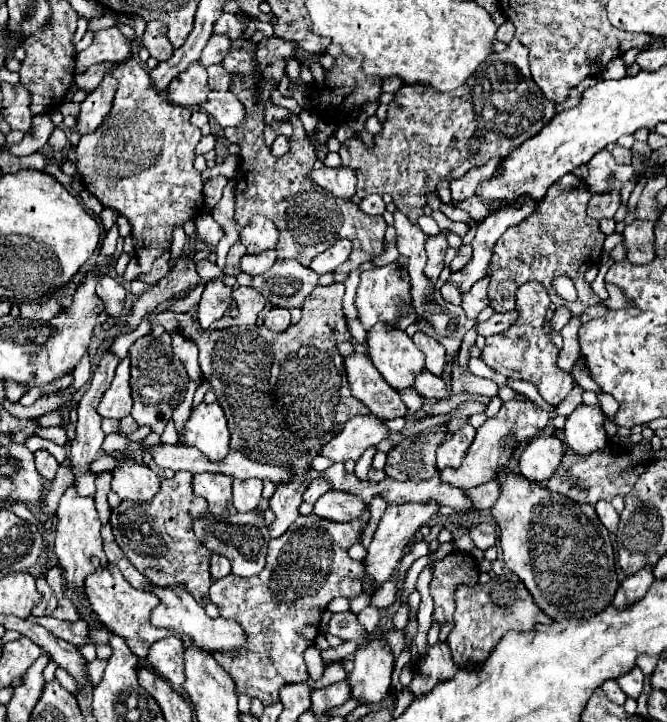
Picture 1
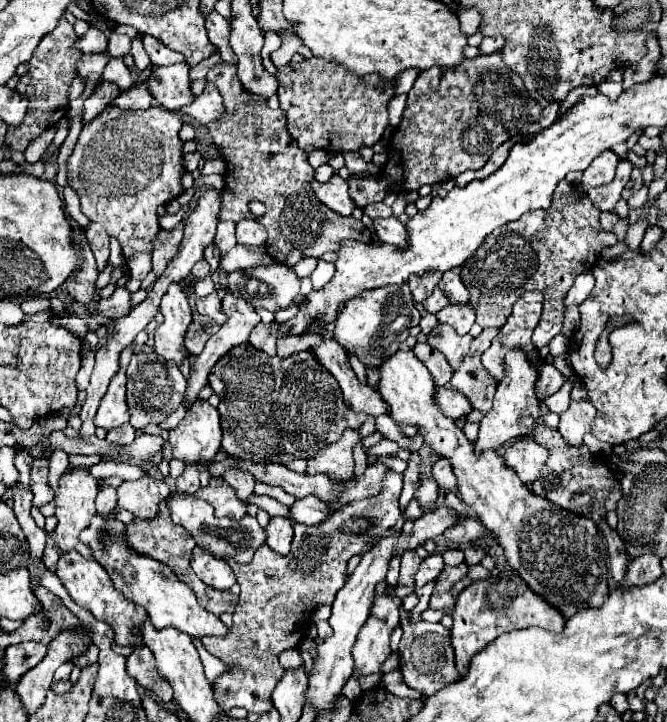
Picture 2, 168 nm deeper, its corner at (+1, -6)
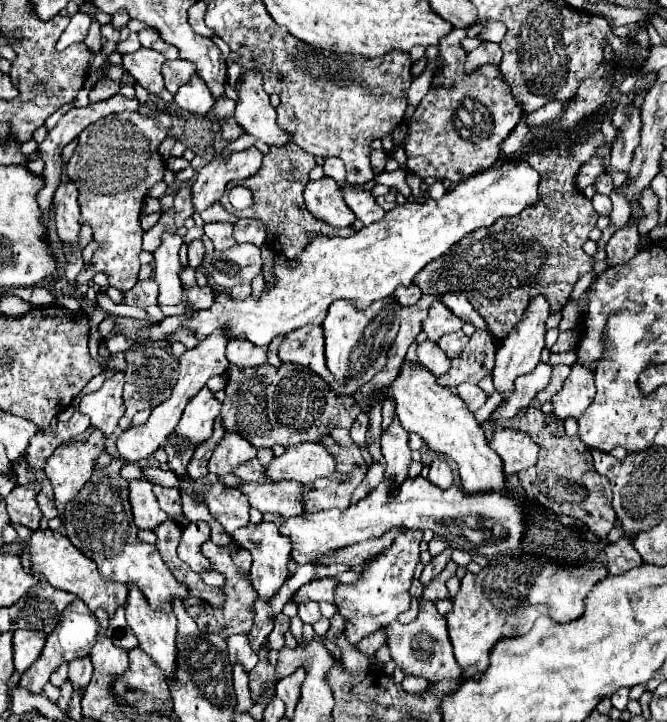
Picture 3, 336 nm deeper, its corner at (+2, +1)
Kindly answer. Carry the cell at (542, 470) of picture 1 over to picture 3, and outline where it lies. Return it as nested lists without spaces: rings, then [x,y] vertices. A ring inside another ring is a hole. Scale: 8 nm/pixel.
[[[497,429],[489,439],[489,447],[501,457],[507,475],[515,475],[537,463],[539,447],[523,431]]]

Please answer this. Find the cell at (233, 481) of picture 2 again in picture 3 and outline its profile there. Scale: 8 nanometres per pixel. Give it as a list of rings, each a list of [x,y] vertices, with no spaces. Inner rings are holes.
[[[227,431],[221,439],[221,443],[215,447],[215,453],[209,459],[209,473],[213,475],[225,475],[231,473],[241,463],[253,459],[257,449],[243,439],[235,431]]]

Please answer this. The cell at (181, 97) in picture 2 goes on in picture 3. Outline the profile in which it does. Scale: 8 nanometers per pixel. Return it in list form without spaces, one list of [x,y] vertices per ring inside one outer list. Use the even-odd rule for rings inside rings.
[[[141,47],[135,53],[123,55],[123,69],[149,93],[159,95],[163,91],[163,75],[161,75],[161,65],[165,57],[159,55],[159,51],[145,49]]]

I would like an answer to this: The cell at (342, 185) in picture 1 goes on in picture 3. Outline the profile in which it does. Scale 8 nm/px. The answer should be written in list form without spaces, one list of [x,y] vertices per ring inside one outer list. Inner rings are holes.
[[[331,177],[311,181],[305,187],[305,207],[315,219],[331,227],[351,227],[355,221],[355,213],[343,203],[339,187]]]

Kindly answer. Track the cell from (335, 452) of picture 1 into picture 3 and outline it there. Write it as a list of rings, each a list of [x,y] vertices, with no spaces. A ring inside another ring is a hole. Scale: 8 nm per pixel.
[[[299,443],[285,449],[283,455],[273,457],[265,467],[265,475],[273,481],[287,479],[297,483],[311,483],[335,471],[335,459],[323,451],[319,443]]]

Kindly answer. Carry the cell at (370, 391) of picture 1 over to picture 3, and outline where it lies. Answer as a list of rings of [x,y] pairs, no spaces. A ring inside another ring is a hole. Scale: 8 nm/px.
[[[305,325],[303,329],[295,329],[291,335],[285,335],[277,355],[281,363],[295,363],[311,369],[325,381],[331,379],[323,363],[323,329],[319,325]]]

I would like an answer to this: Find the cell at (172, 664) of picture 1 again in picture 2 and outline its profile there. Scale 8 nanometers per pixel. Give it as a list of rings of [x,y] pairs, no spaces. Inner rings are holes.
[[[140,646],[128,656],[128,674],[146,690],[158,694],[162,702],[172,700],[172,686],[166,678],[160,676],[154,654],[152,650],[148,650],[148,646]]]

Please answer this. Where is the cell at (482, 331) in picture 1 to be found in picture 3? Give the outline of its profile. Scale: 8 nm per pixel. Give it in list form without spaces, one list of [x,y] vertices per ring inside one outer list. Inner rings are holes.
[[[475,331],[465,349],[453,359],[451,369],[437,377],[437,383],[451,389],[465,381],[479,383],[485,375],[489,375],[495,361],[495,345],[491,343],[491,337],[493,335],[489,331]]]

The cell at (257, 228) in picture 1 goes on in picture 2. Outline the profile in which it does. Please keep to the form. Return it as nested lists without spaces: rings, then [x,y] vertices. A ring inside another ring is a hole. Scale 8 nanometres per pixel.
[[[248,218],[248,220],[242,220],[240,224],[236,224],[236,238],[238,238],[238,244],[244,244],[244,246],[264,246],[266,230],[256,218],[252,218],[252,220]]]

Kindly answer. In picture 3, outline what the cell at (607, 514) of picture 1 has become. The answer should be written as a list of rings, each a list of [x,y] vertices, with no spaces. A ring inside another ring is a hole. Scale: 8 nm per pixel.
[[[619,539],[617,543],[607,545],[605,555],[607,555],[609,575],[623,575],[629,569],[639,567],[643,563],[641,555],[635,551],[635,547],[631,545],[629,539]]]

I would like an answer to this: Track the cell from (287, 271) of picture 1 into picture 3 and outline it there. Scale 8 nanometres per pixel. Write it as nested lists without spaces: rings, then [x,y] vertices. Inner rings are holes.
[[[233,245],[223,253],[205,253],[201,267],[213,283],[231,289],[237,283],[251,283],[261,271],[261,249],[255,245]]]

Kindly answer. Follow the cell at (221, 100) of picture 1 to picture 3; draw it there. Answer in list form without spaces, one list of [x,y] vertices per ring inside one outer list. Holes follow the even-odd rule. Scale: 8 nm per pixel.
[[[193,75],[189,83],[181,85],[173,97],[175,97],[173,101],[177,107],[191,111],[191,113],[199,113],[199,115],[207,115],[207,111],[215,103],[211,91],[207,91],[205,83],[197,75]]]

